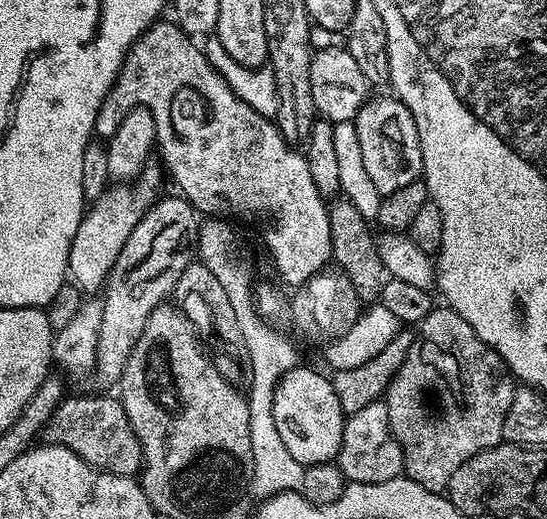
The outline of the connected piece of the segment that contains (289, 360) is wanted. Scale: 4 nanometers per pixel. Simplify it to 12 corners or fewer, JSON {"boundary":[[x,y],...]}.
{"boundary":[[198,230],[197,256],[236,310],[250,360],[248,431],[255,498],[301,490],[272,415],[278,380],[298,349],[256,308],[234,233]]}

